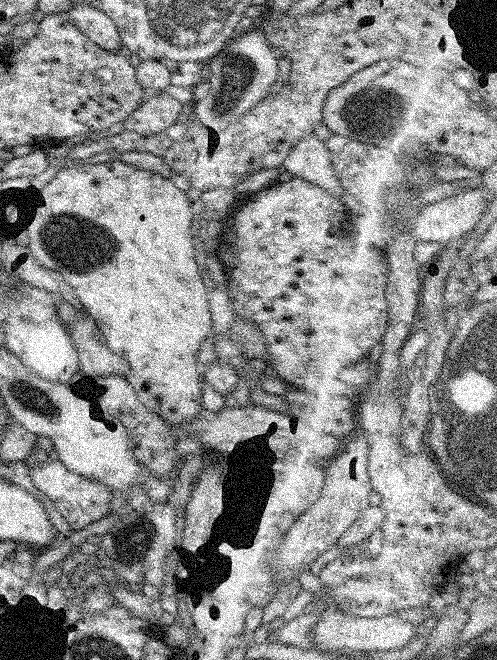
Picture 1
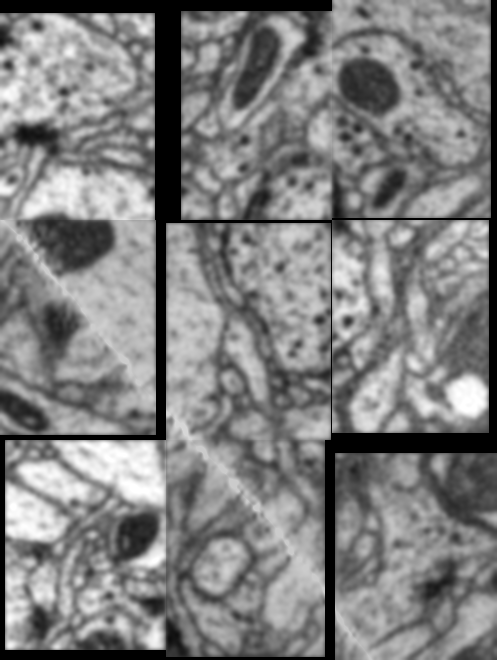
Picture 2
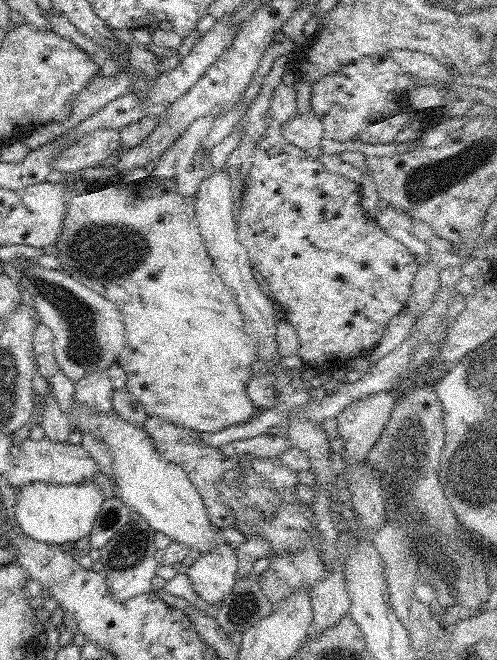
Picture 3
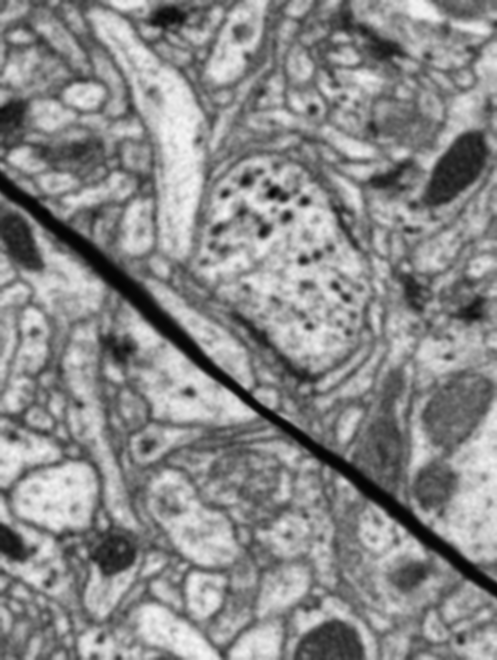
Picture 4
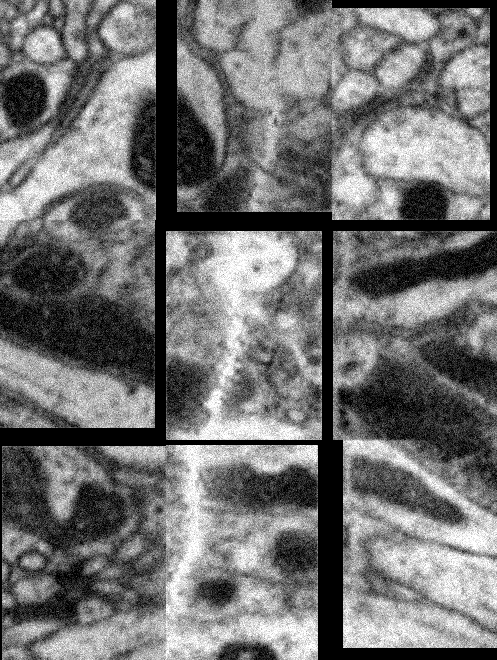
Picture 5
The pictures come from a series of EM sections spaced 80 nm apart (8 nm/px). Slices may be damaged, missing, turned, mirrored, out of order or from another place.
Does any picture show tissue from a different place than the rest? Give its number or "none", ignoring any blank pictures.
5

